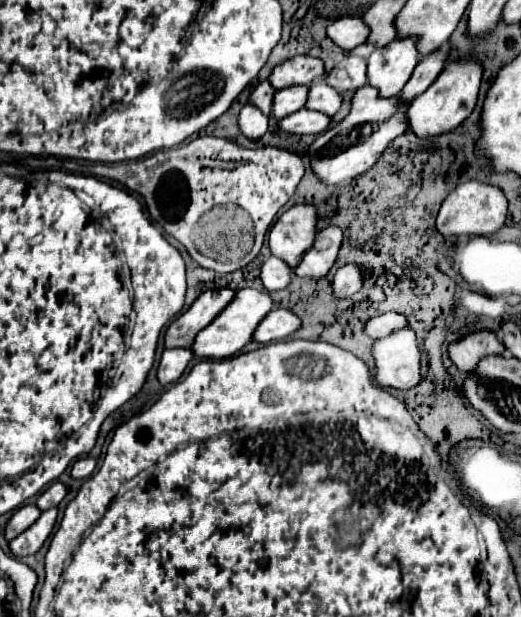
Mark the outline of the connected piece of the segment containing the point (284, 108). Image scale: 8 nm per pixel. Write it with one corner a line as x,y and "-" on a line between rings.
286,87
278,89
272,99
272,115
276,119
282,119
298,109
304,107
308,95
308,87

